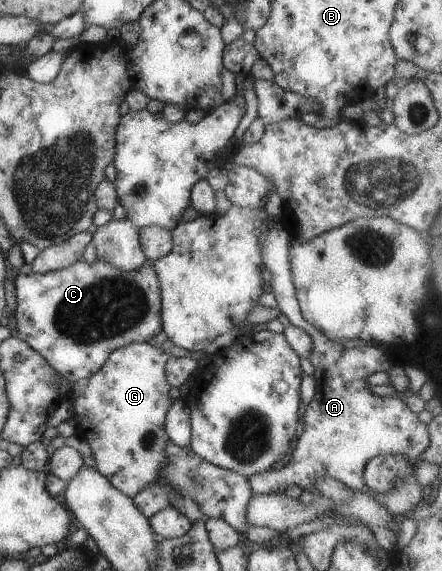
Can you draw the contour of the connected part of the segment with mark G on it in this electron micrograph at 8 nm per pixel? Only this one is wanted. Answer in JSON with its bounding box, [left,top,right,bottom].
[62,342,174,499]

